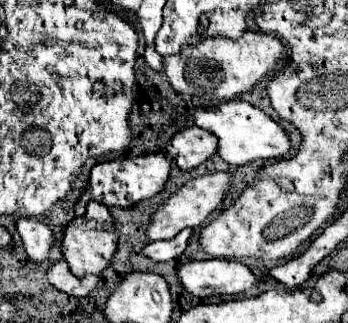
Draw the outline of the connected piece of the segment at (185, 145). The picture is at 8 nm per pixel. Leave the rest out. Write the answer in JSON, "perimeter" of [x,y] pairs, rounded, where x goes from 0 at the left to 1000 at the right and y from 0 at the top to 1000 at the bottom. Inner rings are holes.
{"perimeter":[[[549,390],[509,409],[480,446],[480,477],[503,495],[520,526],[549,526],[595,502],[618,471],[624,427],[612,427],[601,402],[578,402],[572,390]]]}

